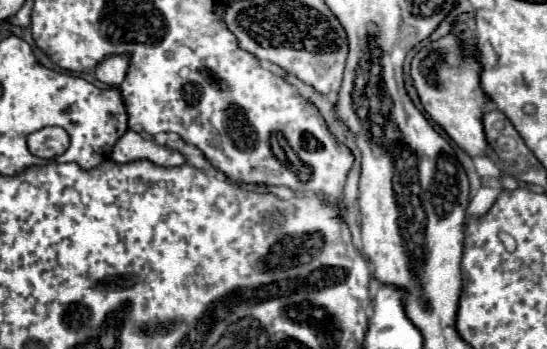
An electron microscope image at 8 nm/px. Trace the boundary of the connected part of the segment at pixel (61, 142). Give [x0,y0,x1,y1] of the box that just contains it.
[28,126,69,158]

